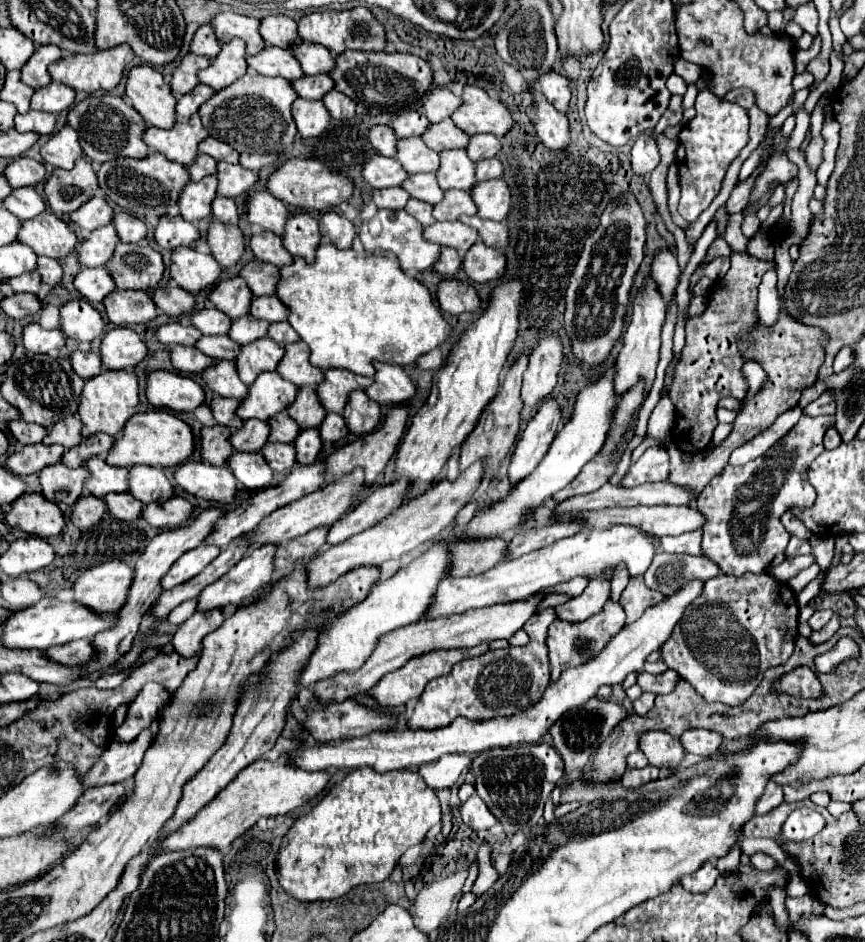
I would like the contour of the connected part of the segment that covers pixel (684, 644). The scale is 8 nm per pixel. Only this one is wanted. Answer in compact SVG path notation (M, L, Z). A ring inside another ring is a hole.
M720 574L720 576L712 578L712 580L706 580L702 598L698 598L698 602L694 602L694 606L686 608L686 614L682 616L682 622L678 622L678 626L674 628L674 634L666 640L666 644L662 646L660 652L662 652L662 660L668 664L668 668L676 670L680 674L680 678L688 680L698 690L698 694L702 694L706 698L706 702L722 702L722 704L728 704L728 706L738 706L762 682L764 672L768 668L784 664L790 658L790 654L794 652L794 636L798 636L796 626L798 626L798 602L796 602L796 594L788 588L788 584L780 584L774 578L770 578L768 574L744 574L744 576L738 576L738 578Z

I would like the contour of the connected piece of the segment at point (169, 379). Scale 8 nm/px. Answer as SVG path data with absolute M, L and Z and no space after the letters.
M154 370L146 378L146 398L154 408L192 412L204 402L204 390L188 376Z

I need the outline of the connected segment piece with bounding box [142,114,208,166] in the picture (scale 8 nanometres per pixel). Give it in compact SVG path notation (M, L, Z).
M194 114L192 118L188 118L184 122L176 122L168 130L148 126L144 130L142 140L146 142L146 146L150 150L164 154L168 160L188 166L198 154L198 142L206 136L208 134L200 122L198 114Z

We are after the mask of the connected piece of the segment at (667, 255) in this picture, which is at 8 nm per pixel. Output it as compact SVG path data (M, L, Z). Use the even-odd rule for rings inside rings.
M658 248L654 254L654 260L652 260L652 274L660 286L662 296L666 298L666 304L668 304L670 296L674 294L674 290L678 286L678 276L680 276L676 256L666 248Z

